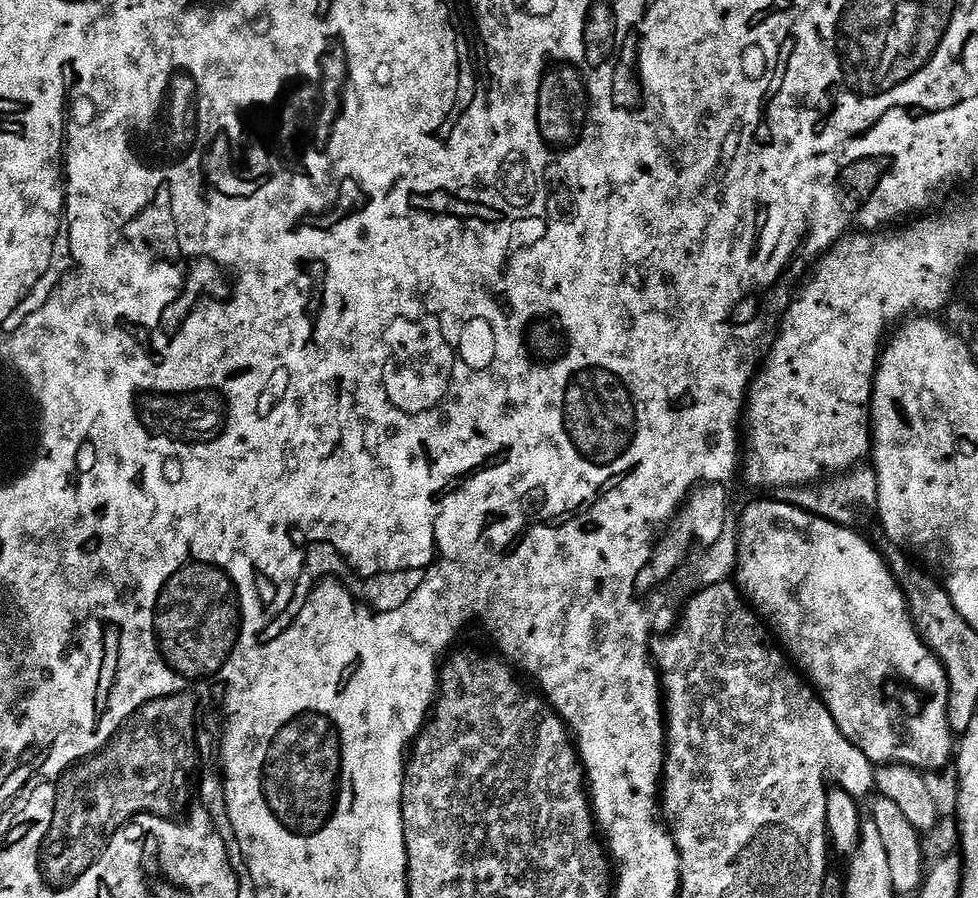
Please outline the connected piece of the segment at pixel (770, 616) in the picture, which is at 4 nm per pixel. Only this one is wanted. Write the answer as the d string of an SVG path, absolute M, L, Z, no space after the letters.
M760 500L757 504L752 504L745 510L744 518L742 522L739 521L738 524L738 539L740 542L740 555L738 557L738 580L740 576L740 584L738 583L739 591L742 593L745 601L747 601L747 603L754 609L756 615L764 621L765 625L767 625L769 629L774 630L775 639L782 645L783 651L790 657L791 663L795 665L795 667L806 677L807 683L811 685L816 695L820 697L820 701L822 701L822 703L830 710L830 714L834 718L834 722L838 726L838 730L843 736L845 736L845 738L848 739L849 742L851 742L853 746L856 747L856 751L861 757L864 755L866 759L873 760L873 765L876 766L903 766L905 768L911 768L921 774L939 772L941 769L947 769L954 760L954 740L952 744L954 733L952 730L952 724L948 720L948 699L952 696L952 688L948 685L948 675L946 674L944 667L940 665L940 660L932 651L930 651L930 649L926 647L926 645L924 645L924 639L920 637L920 633L916 630L914 612L913 609L908 607L907 596L905 596L904 591L901 590L900 584L896 581L896 577L892 575L892 569L888 567L885 557L883 555L880 557L879 554L876 553L875 550L872 549L858 533L856 533L858 531L853 530L852 528L843 528L840 525L832 524L830 521L826 521L815 514L809 515L809 517L809 520L807 520L807 518L804 517L794 505L779 504L776 500Z

